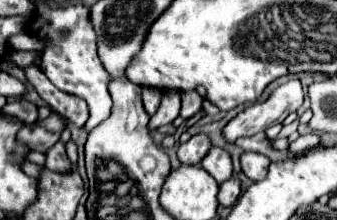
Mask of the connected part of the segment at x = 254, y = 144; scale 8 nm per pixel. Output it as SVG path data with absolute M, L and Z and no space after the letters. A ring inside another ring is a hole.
M257 133L257 135L253 135L253 137L243 137L243 139L237 139L237 145L241 147L241 149L245 149L245 151L255 151L255 153L261 153L261 155L265 155L267 159L271 159L271 161L285 161L285 159L293 159L293 157L299 157L299 155L305 155L309 149L305 149L305 151L301 151L301 153L291 153L289 149L285 149L285 151L279 151L279 149L275 149L273 147L273 143L265 137L265 133Z

